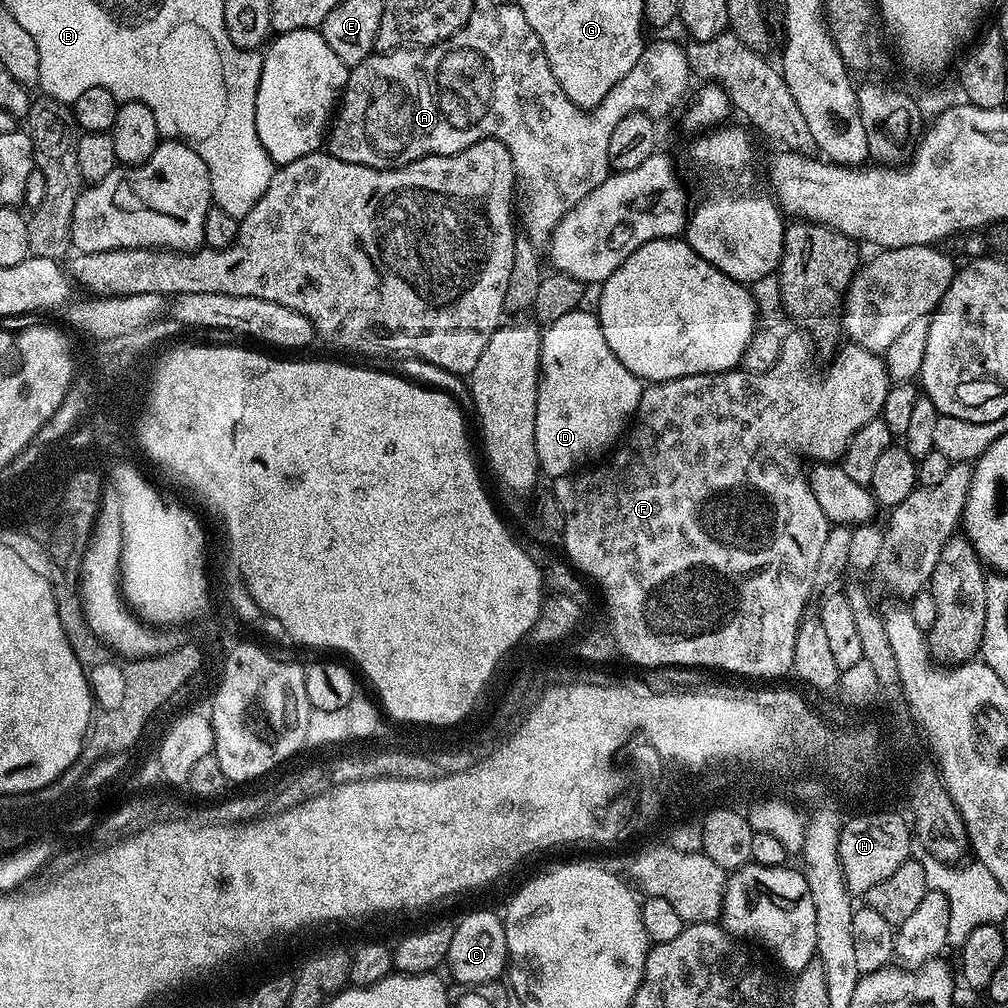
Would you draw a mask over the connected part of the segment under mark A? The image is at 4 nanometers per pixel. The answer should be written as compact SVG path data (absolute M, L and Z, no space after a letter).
M508 2L508 4L488 4L485 8L477 7L473 11L472 17L453 36L449 36L448 39L431 45L429 48L424 46L396 46L388 51L392 52L377 51L349 71L348 80L344 84L343 93L338 101L338 111L334 116L334 123L338 126L338 130L330 130L330 135L326 140L327 151L331 152L334 158L342 158L342 162L346 162L346 158L362 158L362 156L372 158L374 154L378 154L381 162L390 162L393 161L390 159L402 155L403 152L449 156L455 152L461 152L463 148L469 148L470 145L479 140L502 142L506 146L506 150L510 150L510 158L516 171L516 188L519 189L519 197L521 194L524 198L524 220L528 223L529 228L527 228L527 231L537 237L539 237L538 235L547 237L555 228L556 221L568 211L569 207L577 204L586 194L590 194L590 190L598 187L610 174L608 143L614 134L614 126L618 126L618 122L622 122L622 118L631 112L644 112L653 118L661 118L660 116L666 115L683 98L684 91L688 88L688 78L690 79L690 69L685 49L681 46L679 48L672 40L656 40L649 48L647 45L641 51L638 62L634 62L634 66L626 74L626 78L622 78L608 91L601 104L597 104L591 110L579 108L574 102L570 102L570 98L566 98L562 86L558 86L558 78L554 78L554 74L550 70L550 62L542 50L542 42L538 38L538 34L534 34L534 26L530 26L530 22L526 22L526 14L522 14L522 10L512 2Z

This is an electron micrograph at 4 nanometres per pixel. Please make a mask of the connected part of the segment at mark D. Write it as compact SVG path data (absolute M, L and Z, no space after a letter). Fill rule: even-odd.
M577 310L550 321L541 331L540 372L537 386L537 414L534 418L539 471L548 478L567 476L587 465L591 456L604 452L629 427L640 401L642 381L610 350L600 321L591 312Z

